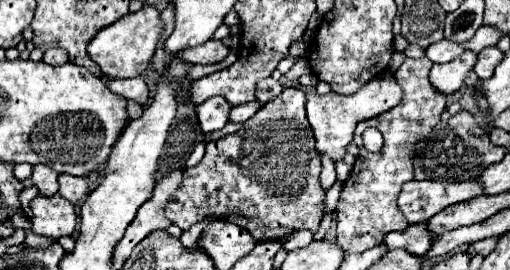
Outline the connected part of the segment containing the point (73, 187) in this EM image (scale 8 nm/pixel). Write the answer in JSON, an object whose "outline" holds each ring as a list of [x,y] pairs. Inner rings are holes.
{"outline":[[[58,176],[58,184],[60,190],[58,194],[64,196],[66,200],[70,200],[72,204],[84,200],[90,192],[90,186],[86,182],[86,178],[78,178],[78,176]]]}

